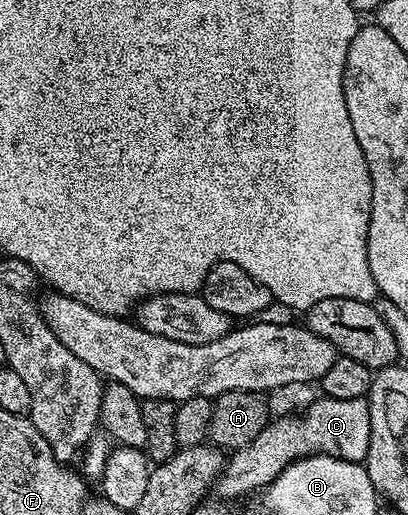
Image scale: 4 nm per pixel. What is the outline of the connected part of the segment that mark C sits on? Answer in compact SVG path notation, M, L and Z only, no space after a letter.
M325 395L319 396L319 401L314 401L299 417L282 417L279 421L271 420L266 424L259 435L247 446L233 450L228 460L223 464L222 474L214 483L213 492L219 498L242 497L245 493L261 490L273 483L279 474L287 467L302 457L339 457L345 461L365 462L368 455L368 443L372 435L372 419L370 418L370 402L366 397L360 399L332 399Z

